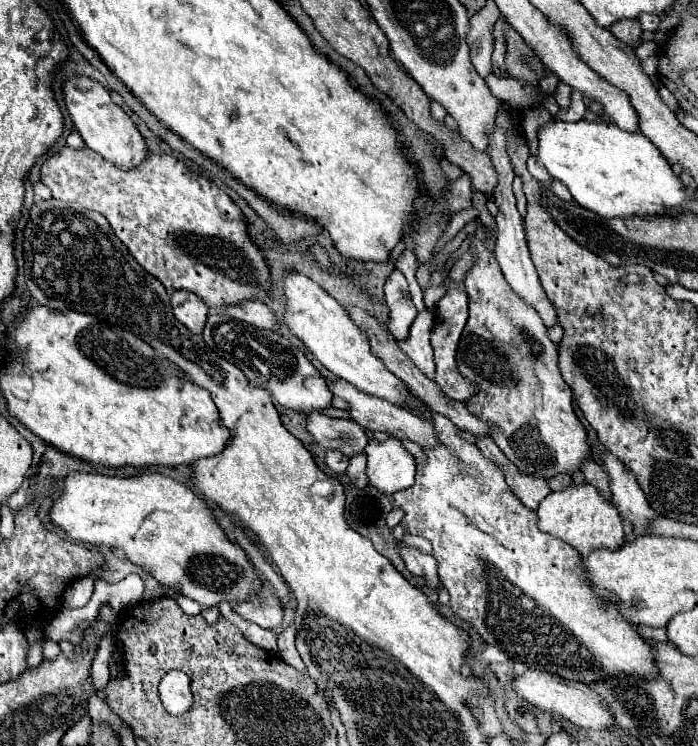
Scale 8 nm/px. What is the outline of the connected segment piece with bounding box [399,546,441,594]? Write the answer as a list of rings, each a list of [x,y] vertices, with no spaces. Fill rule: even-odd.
[[[399,546],[399,554],[401,554],[401,558],[405,560],[407,570],[409,570],[413,576],[425,578],[425,582],[439,594],[439,590],[441,590],[441,580],[439,580],[439,574],[437,574],[437,560],[435,560],[433,556],[421,554],[421,552],[415,550],[415,548],[401,548],[401,546]]]

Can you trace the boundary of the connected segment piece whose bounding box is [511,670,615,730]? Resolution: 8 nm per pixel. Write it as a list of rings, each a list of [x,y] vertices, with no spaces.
[[[525,670],[523,674],[517,674],[511,678],[511,690],[527,700],[531,706],[535,706],[539,712],[545,714],[561,714],[561,718],[569,720],[571,724],[579,726],[579,728],[589,728],[589,730],[605,730],[609,726],[615,726],[611,712],[607,710],[607,704],[595,694],[591,692],[591,688],[583,682],[573,682],[573,680],[565,680],[561,676],[555,676],[551,672],[543,672],[543,670]]]

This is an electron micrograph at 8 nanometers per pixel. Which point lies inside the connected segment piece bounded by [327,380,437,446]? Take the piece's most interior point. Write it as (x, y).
(373, 413)

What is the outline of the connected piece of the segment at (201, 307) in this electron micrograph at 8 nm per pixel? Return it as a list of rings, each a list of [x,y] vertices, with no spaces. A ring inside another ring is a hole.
[[[175,290],[171,294],[171,306],[175,318],[189,328],[193,334],[201,334],[207,318],[207,304],[193,292],[187,290]]]

